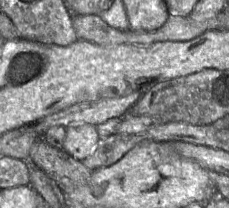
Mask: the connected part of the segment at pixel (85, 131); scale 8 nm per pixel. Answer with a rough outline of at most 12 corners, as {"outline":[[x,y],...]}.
{"outline":[[92,124],[66,128],[63,149],[83,161],[100,140]]}

